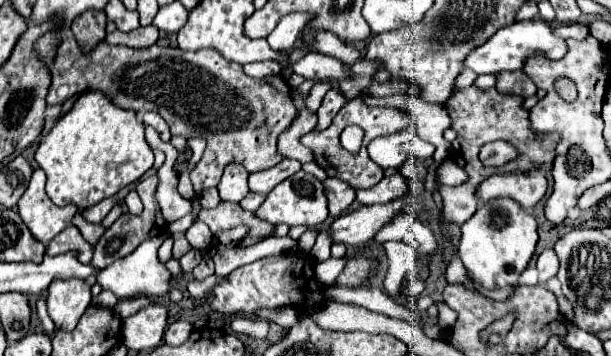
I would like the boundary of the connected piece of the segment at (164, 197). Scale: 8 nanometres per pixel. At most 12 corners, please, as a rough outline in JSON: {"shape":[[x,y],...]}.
{"shape":[[145,124],[151,148],[167,158],[157,170],[155,200],[167,224],[191,212],[191,202],[177,192],[173,164],[179,152],[163,144]]}

